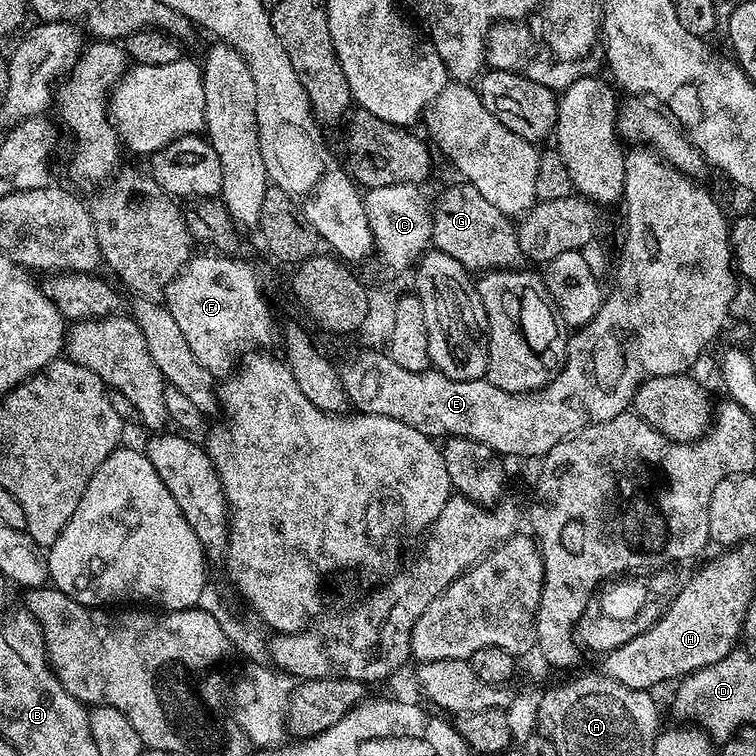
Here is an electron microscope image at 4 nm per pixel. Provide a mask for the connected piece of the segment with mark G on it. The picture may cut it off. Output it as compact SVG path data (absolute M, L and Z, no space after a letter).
M459 182L453 188L448 188L440 196L440 201L435 201L432 211L432 238L431 243L435 251L450 254L454 262L462 262L462 266L473 274L483 274L493 270L520 270L525 267L526 261L522 254L522 246L518 242L516 224L513 217L502 214L491 202L486 202L478 190L467 182Z

